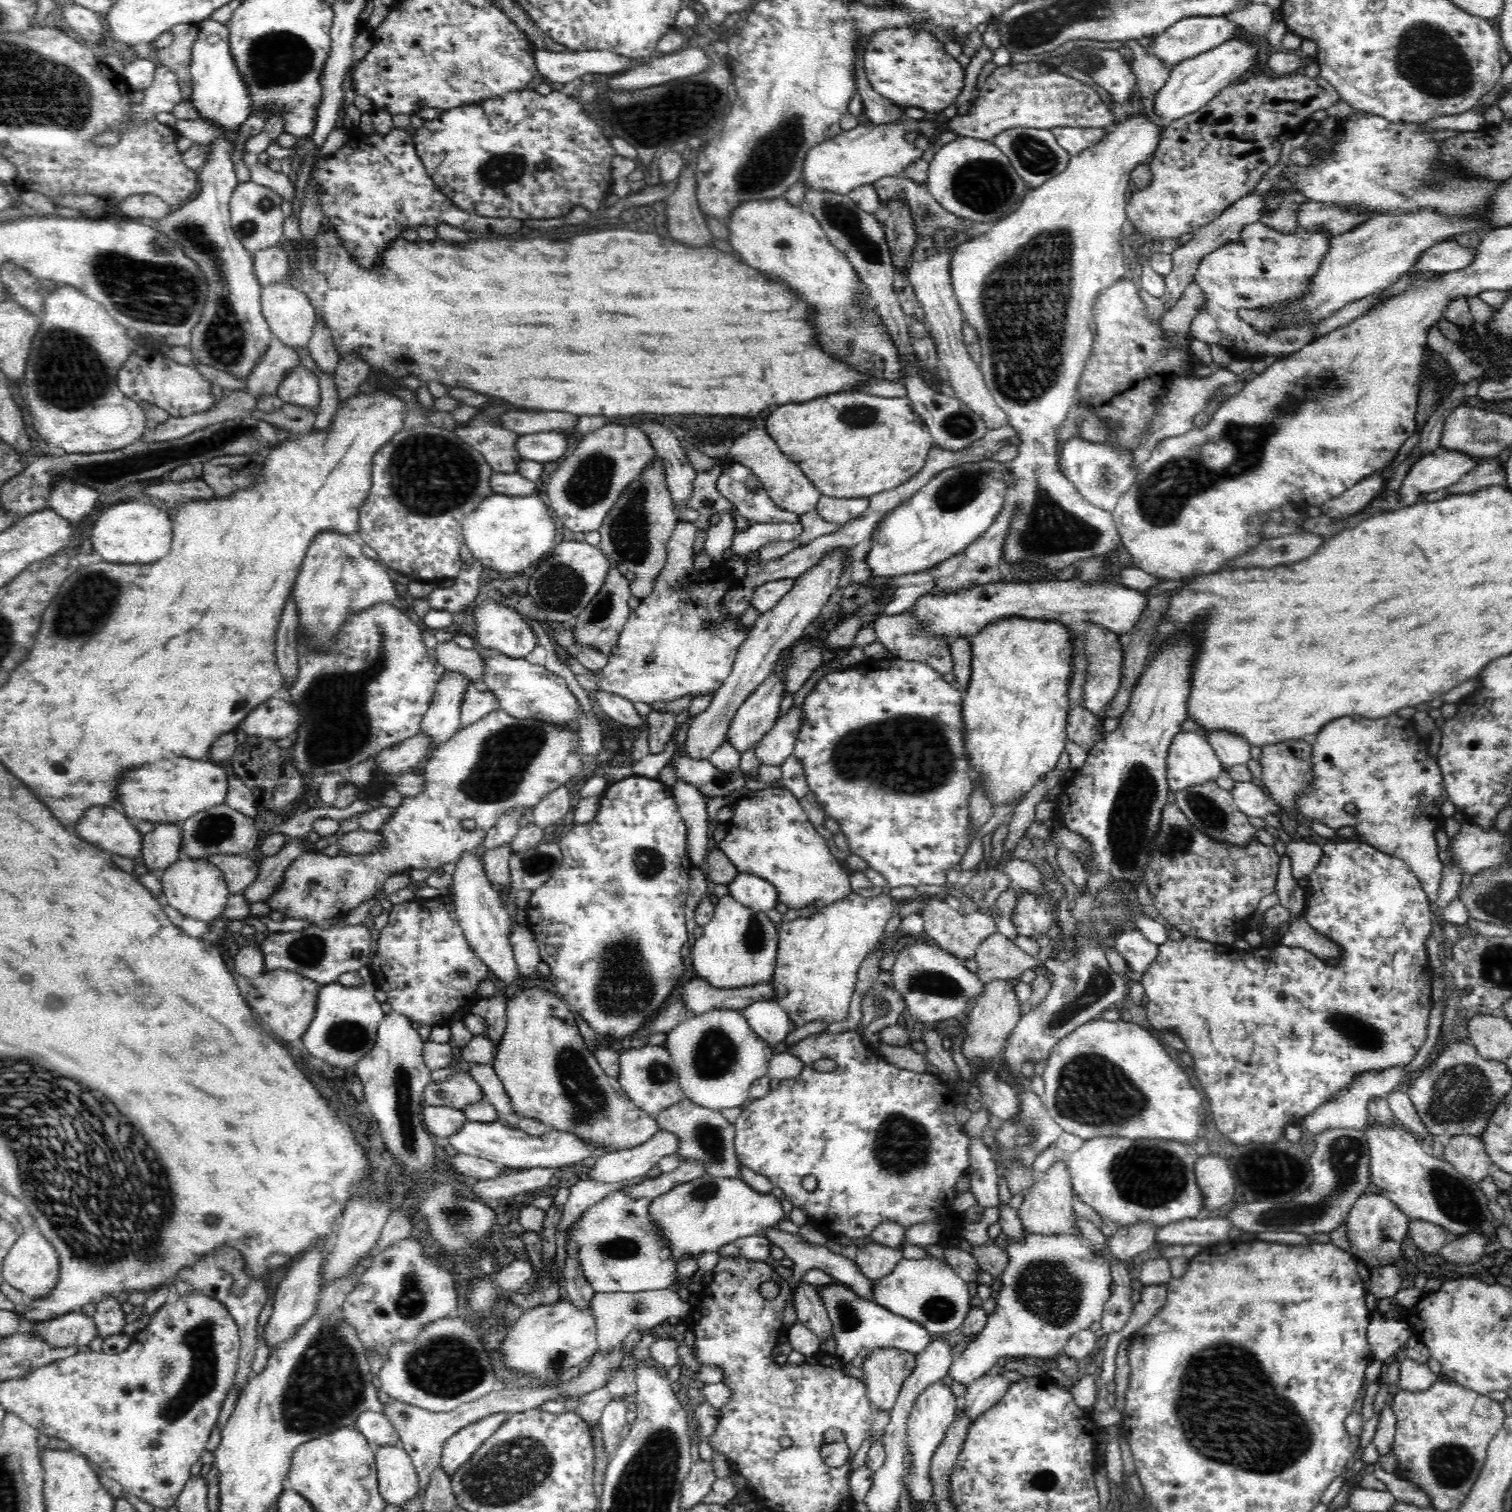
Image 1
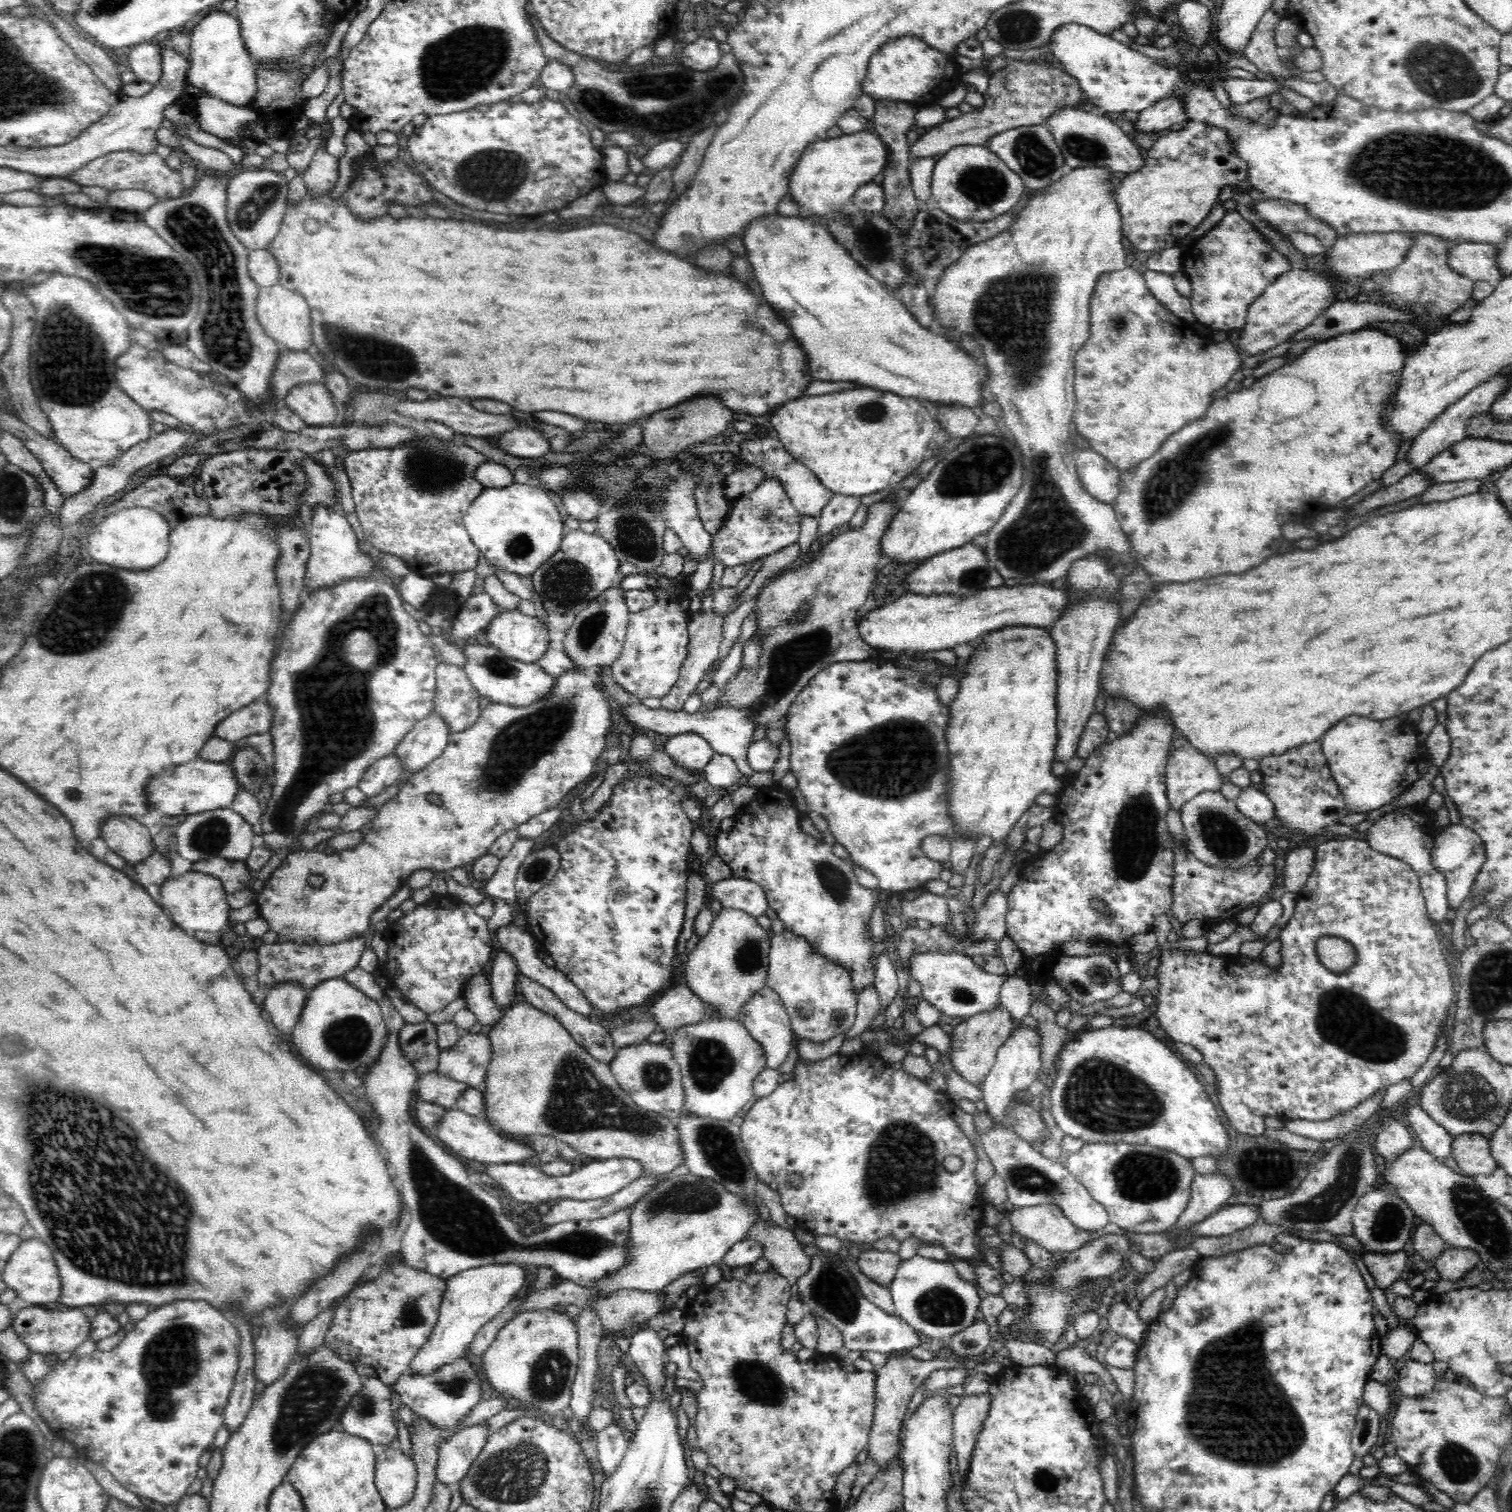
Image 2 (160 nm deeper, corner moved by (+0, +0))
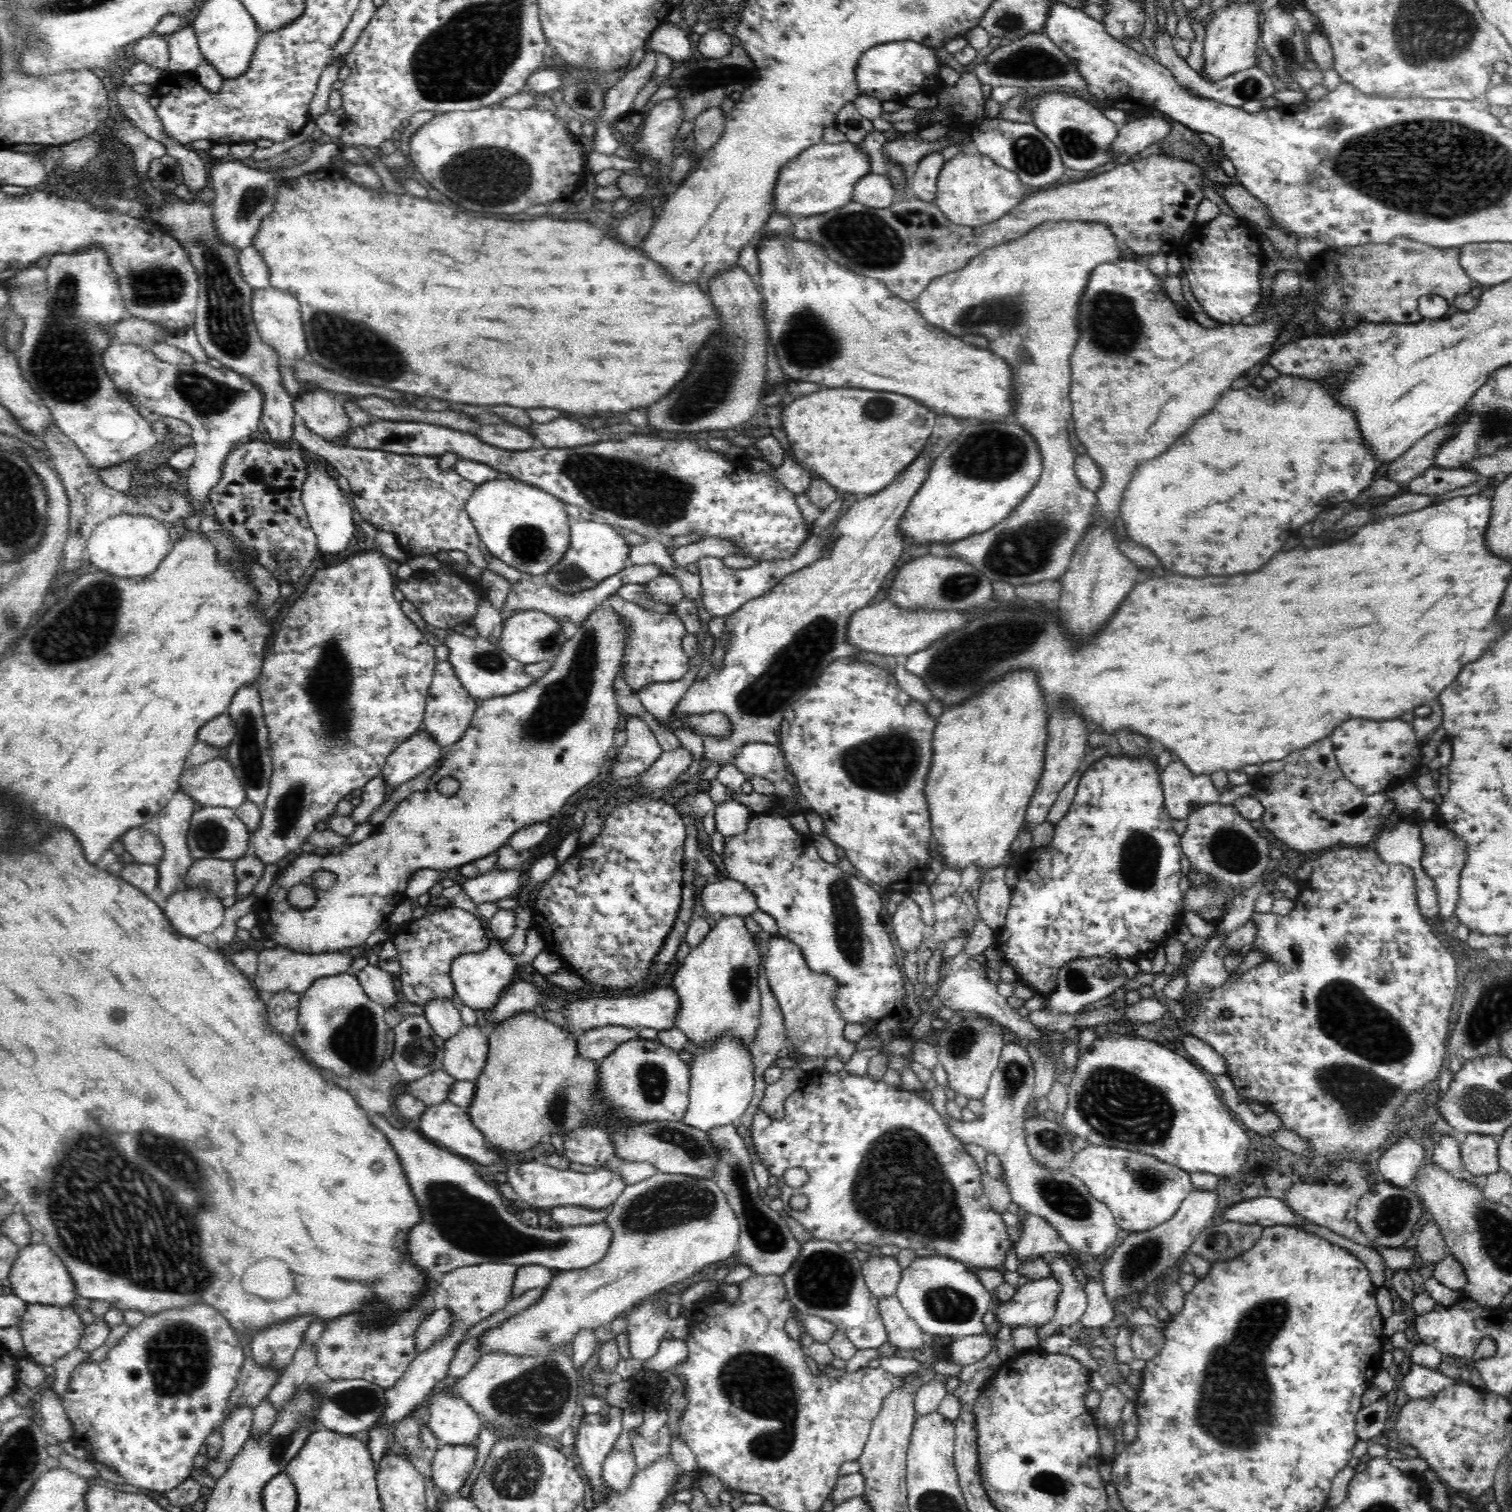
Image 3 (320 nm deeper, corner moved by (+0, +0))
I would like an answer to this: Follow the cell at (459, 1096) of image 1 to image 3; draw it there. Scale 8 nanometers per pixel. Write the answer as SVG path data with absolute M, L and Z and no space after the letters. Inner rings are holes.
M442 1068L422 1078L406 1082L406 1089L427 1105L437 1105L447 1101L448 1093L456 1081L456 1078Z

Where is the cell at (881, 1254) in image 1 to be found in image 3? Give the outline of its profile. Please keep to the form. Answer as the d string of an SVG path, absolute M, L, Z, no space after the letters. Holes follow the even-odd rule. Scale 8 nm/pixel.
M866 1255L863 1260L861 1272L870 1293L877 1299L895 1296L904 1270L897 1258Z

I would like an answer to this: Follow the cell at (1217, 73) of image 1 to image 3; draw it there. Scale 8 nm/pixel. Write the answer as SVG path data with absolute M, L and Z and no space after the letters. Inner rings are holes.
M1150 116L1134 119L1129 123L1120 125L1118 136L1112 142L1111 154L1118 162L1128 162L1136 159L1139 152L1146 150L1150 144L1162 140L1172 128L1172 119Z

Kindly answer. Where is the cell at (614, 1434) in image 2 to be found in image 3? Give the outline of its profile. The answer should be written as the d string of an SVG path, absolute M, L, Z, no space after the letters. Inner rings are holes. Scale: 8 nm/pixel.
M611 1451L606 1454L602 1464L603 1482L611 1492L624 1492L634 1480L637 1464L635 1456L626 1451Z

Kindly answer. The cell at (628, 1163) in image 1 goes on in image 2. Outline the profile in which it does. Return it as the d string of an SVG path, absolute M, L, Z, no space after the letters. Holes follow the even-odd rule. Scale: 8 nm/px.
M606 1158L580 1167L570 1174L552 1176L544 1173L540 1167L524 1165L522 1162L490 1164L488 1175L502 1186L504 1190L526 1207L532 1203L555 1203L565 1199L588 1200L606 1198L617 1193L642 1173L646 1172L641 1162L635 1158Z

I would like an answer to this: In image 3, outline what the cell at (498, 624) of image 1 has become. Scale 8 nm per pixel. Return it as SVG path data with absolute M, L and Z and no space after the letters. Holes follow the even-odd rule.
M526 609L514 613L505 620L498 646L512 658L529 665L536 662L553 662L568 639L562 631L562 625L551 614L536 609Z

